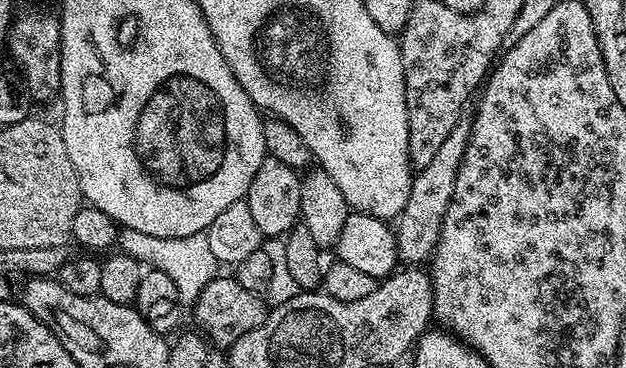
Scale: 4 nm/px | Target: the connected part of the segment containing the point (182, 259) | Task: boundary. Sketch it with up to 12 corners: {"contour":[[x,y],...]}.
{"contour":[[118,232],[117,249],[165,272],[184,304],[220,274],[205,233]]}

